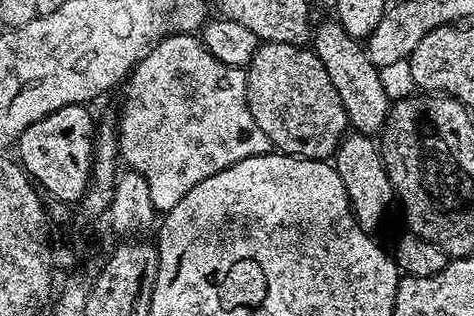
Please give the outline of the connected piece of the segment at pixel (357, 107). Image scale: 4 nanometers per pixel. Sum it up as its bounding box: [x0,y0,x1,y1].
[312,21,392,136]

